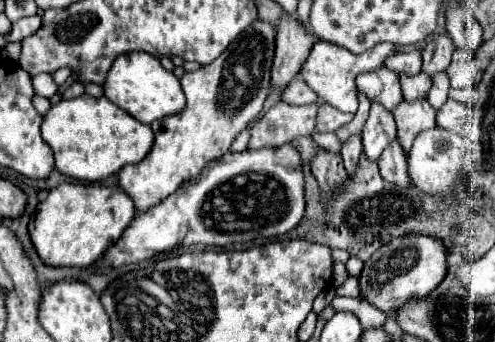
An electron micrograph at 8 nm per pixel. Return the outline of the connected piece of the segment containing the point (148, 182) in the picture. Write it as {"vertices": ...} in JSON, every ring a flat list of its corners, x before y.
{"vertices":[[255,20,215,62,201,66,197,72,185,72,181,78,181,86,187,96,185,110,175,116,155,120,151,124,155,144,149,156,139,164,129,164,119,170,119,188,133,200,139,212,153,208,157,202,163,202,185,180,197,178,197,174,201,174,201,170,211,160,217,160,231,150,237,134,245,130,263,110,263,102,269,94,273,50,273,26]]}

